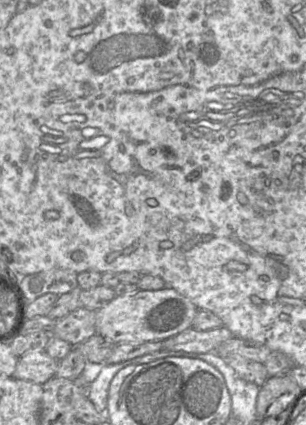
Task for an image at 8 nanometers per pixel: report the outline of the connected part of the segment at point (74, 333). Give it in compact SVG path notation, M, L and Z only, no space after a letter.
M80 307L64 317L57 318L51 333L73 347L77 346L97 334L96 311Z

